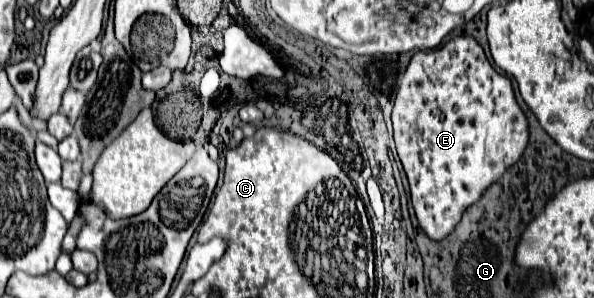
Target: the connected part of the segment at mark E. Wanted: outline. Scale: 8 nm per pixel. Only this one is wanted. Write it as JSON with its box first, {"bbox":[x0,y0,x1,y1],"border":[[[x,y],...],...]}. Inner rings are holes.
{"bbox":[391,35,529,241],"border":[[[469,35],[453,37],[439,49],[419,51],[411,57],[395,97],[391,121],[397,153],[411,187],[411,203],[421,229],[431,241],[447,239],[459,225],[463,211],[475,205],[523,157],[529,143],[527,117],[515,101],[511,79],[493,69],[483,47]]]}

